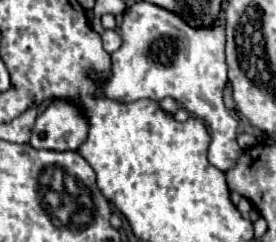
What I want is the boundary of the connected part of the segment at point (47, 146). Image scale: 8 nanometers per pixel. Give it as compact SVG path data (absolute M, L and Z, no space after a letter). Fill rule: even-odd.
M55 98L47 110L37 116L31 134L31 146L37 150L77 150L87 138L89 122L81 106L71 100Z

